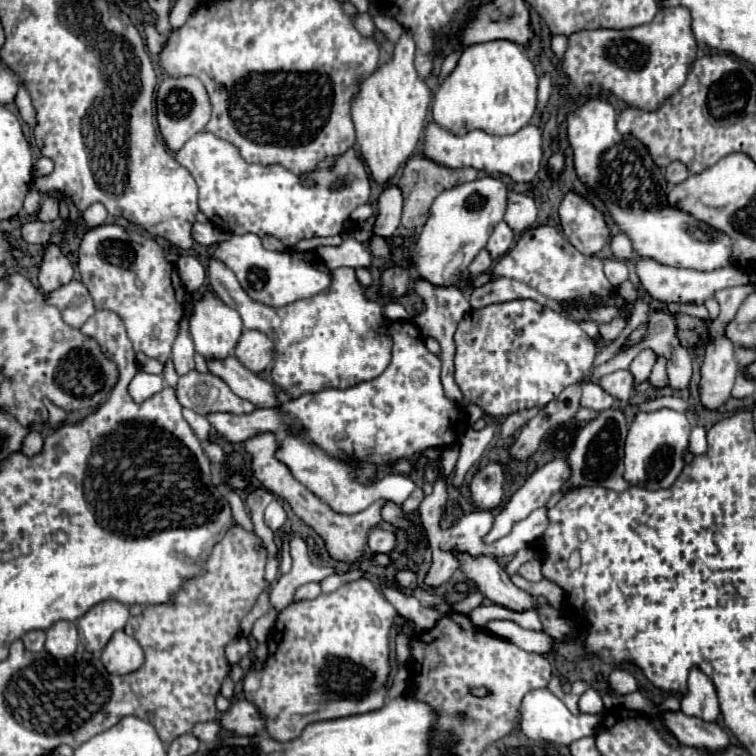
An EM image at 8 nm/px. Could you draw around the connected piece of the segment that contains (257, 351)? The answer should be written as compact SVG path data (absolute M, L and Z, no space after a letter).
M243 330L239 344L235 346L235 358L251 372L263 372L275 356L273 342L257 330Z

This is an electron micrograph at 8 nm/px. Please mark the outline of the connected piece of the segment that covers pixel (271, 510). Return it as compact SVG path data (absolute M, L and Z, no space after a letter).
M273 500L265 510L265 524L275 532L283 526L285 520L287 520L287 514L283 510L283 504L279 500Z

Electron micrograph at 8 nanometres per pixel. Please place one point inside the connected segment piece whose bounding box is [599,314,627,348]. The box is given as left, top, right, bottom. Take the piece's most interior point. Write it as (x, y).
(610, 331)

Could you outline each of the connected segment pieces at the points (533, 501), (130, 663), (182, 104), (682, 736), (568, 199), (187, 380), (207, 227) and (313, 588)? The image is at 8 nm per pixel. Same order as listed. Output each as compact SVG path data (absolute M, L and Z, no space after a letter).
M565 458L553 460L539 470L535 470L525 484L511 496L511 500L497 512L493 530L485 536L485 542L495 542L503 536L507 536L517 520L527 518L535 508L545 506L545 502L563 488L563 484L569 480L571 468Z
M123 630L113 634L113 638L103 648L103 654L101 654L101 662L105 664L107 672L119 674L119 676L135 672L143 664L143 658L145 656L139 642L133 636L125 634Z
M165 76L157 88L155 104L157 104L157 122L159 122L161 136L165 138L169 150L173 152L177 152L191 136L205 130L211 118L211 104L209 104L207 90L203 88L203 82L195 76L181 76L181 78Z
M663 710L659 712L659 718L673 732L673 736L685 746L707 748L709 752L717 752L729 746L727 732L721 730L715 722L705 722L701 718L687 716L681 710L677 712Z
M569 192L559 206L561 228L567 240L585 256L595 256L609 244L605 218L585 198Z
M191 370L179 378L177 400L181 402L181 406L191 408L193 412L203 416L211 412L247 414L255 410L249 400L235 396L219 376L197 370Z
M195 222L195 224L193 224L193 230L191 230L191 236L193 236L195 242L205 244L205 246L209 246L209 244L219 244L219 242L223 242L223 240L229 238L227 232L215 228L211 222L205 222L205 224Z
M305 584L297 590L295 594L295 600L309 600L309 598L317 598L321 594L321 588L319 584Z

